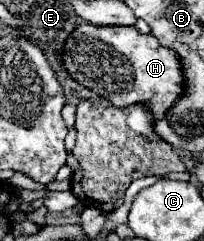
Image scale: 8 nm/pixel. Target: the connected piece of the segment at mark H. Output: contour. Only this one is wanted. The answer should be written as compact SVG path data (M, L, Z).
M78 25L76 33L72 33L70 41L66 43L64 51L64 63L68 67L82 69L82 71L94 71L94 77L98 75L100 81L84 81L80 85L92 89L94 93L108 99L114 107L130 107L130 105L146 105L154 119L162 119L170 107L176 105L176 101L184 95L184 73L180 65L180 57L172 51L162 47L154 35L142 35L136 27L96 27L96 25Z

